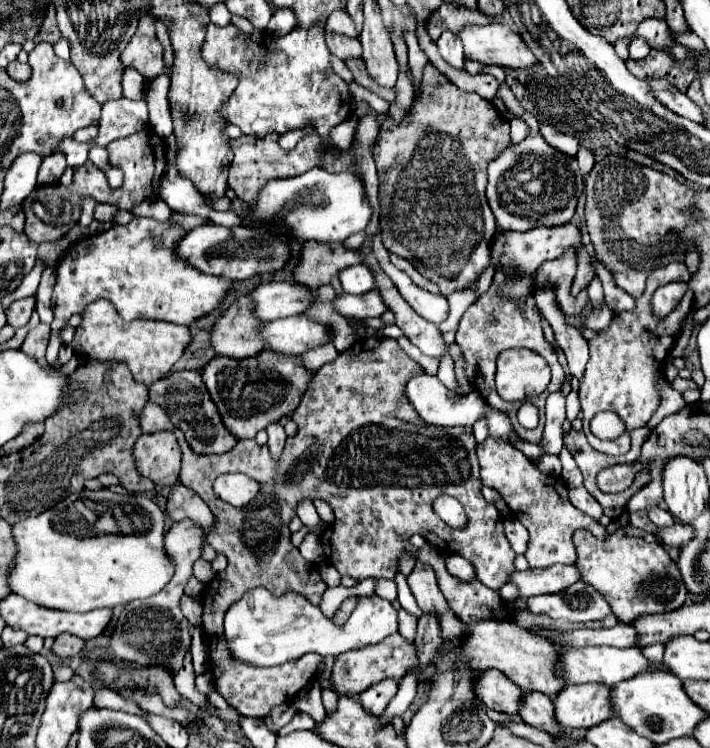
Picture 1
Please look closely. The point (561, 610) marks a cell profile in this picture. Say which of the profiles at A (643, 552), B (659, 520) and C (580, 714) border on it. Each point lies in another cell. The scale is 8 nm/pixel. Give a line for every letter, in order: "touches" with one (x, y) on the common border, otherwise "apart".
A: touches (600, 593)
B: apart
C: apart

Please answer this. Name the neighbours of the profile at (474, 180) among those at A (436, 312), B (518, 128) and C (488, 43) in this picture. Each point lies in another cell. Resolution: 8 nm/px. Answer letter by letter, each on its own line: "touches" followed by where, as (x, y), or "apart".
A: touches (382, 242)
B: touches (509, 133)
C: apart

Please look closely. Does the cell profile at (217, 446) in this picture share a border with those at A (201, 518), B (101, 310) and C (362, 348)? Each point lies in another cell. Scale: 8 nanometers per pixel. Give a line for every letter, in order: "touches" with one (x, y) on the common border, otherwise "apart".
A: apart
B: touches (160, 378)
C: touches (213, 453)

